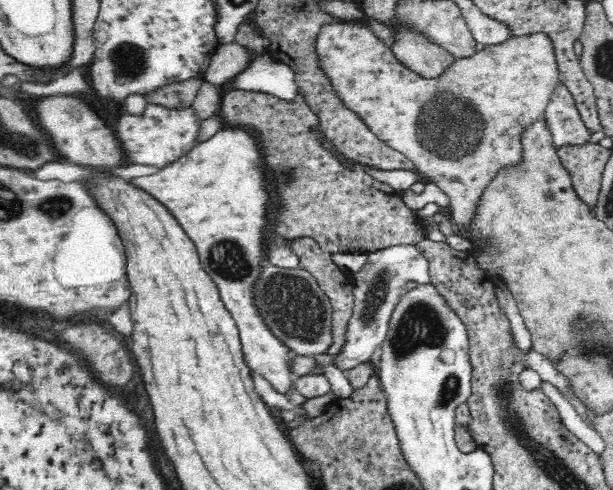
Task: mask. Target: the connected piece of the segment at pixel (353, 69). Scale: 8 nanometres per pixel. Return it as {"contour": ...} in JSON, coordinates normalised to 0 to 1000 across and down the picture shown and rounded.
{"contour":[[[564,43],[563,49],[550,49],[550,53],[530,53],[524,73],[520,73],[520,108],[524,108],[527,137],[533,141],[537,157],[543,161],[546,178],[556,186],[556,198],[566,206],[569,218],[579,222],[615,282],[630,290],[638,302],[653,310],[661,322],[669,327],[672,339],[685,351],[703,363],[705,376],[723,388],[732,402],[737,441],[742,457],[754,459],[763,451],[763,441],[770,435],[767,424],[775,416],[780,406],[780,396],[786,384],[798,371],[798,365],[811,351],[817,337],[829,337],[838,333],[845,324],[845,278],[850,263],[873,245],[876,237],[886,233],[891,216],[896,212],[900,188],[915,169],[915,149],[912,147],[909,108],[905,108],[905,84],[899,76],[896,63],[879,63],[863,67],[856,73],[838,73],[817,94],[794,94],[788,104],[775,108],[768,118],[749,120],[747,131],[739,135],[736,143],[729,143],[723,155],[706,163],[697,163],[685,151],[674,147],[667,137],[657,133],[641,108],[630,102],[623,90],[618,90],[610,73],[600,61],[591,55],[584,43]]]}

